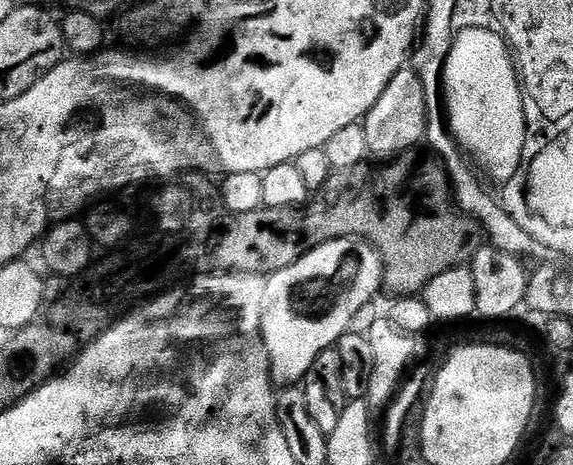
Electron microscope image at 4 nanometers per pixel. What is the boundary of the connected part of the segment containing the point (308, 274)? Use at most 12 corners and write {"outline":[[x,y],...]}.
{"outline":[[357,239],[307,251],[260,287],[279,388],[301,384],[382,287]]}

